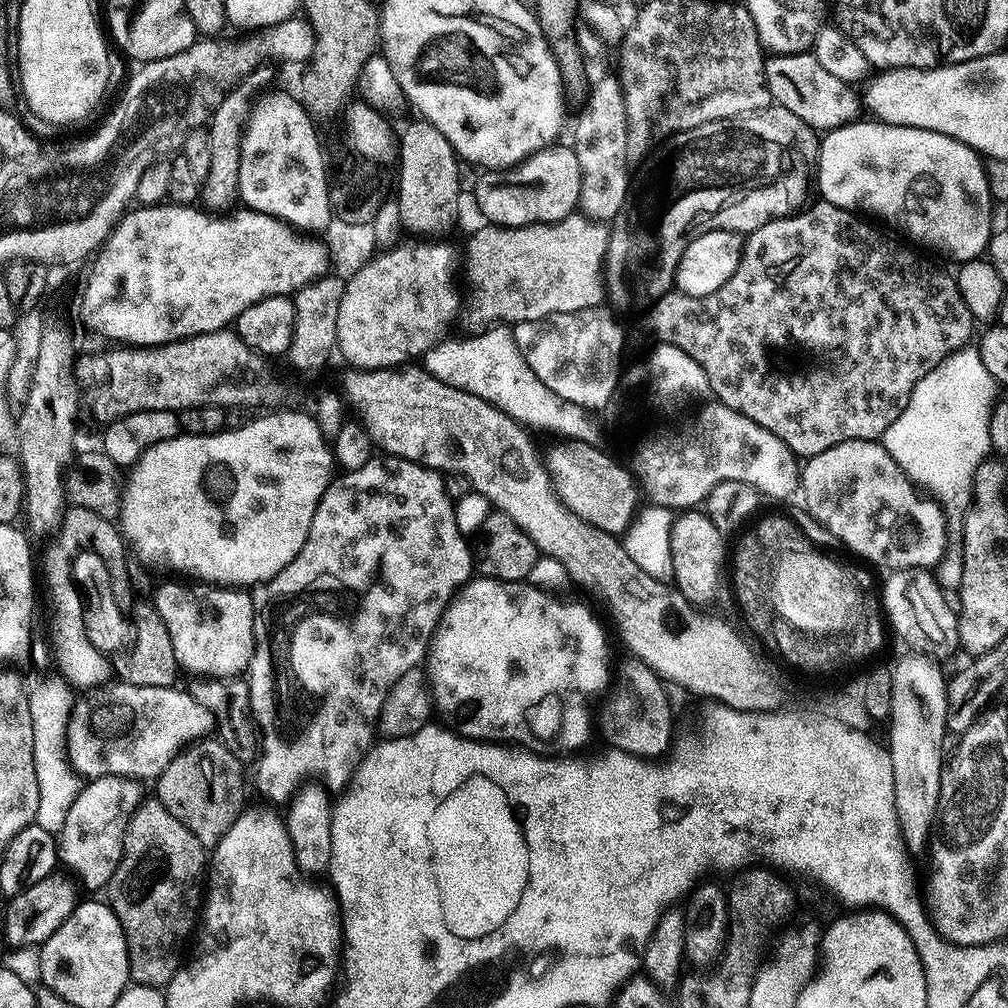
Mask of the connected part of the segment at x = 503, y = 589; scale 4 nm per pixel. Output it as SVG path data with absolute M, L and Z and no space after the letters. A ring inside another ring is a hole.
M473 578L453 596L434 630L432 640L428 644L426 677L435 715L440 715L441 718L439 717L439 719L456 735L464 736L467 740L507 742L509 745L523 746L541 754L572 754L583 749L580 747L588 740L588 703L591 702L592 695L600 687L603 689L610 680L608 640L604 637L603 626L596 621L595 614L586 605L563 604L562 601L556 599L560 598L527 582L493 580L491 578Z

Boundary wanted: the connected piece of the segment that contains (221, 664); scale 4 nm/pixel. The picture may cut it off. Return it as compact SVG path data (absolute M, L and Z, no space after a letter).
M176 582L180 584L164 584L155 589L154 603L158 614L162 614L162 622L166 622L166 630L170 630L170 638L174 642L174 658L177 665L181 669L184 668L188 672L193 672L193 677L196 678L211 678L214 680L227 680L229 678L239 677L241 674L247 673L248 663L252 660L254 654L254 606L252 605L251 595L247 591L237 590L234 588L221 588L219 586L209 586L206 584L197 583L196 588L187 588L187 583Z

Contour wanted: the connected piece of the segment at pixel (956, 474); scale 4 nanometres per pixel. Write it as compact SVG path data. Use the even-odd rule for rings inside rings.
M965 346L946 359L910 394L906 410L885 430L882 443L912 483L940 505L948 521L948 546L934 569L936 581L945 590L959 589L964 570L964 518L972 507L972 485L976 472L989 459L990 418L997 403L998 385L990 370L982 366L980 349Z

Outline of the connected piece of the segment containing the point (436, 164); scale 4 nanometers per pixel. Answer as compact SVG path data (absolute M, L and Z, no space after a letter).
M416 118L413 124L408 124L398 136L400 164L400 181L396 184L394 197L398 202L398 210L401 211L400 228L406 233L413 232L416 238L440 238L443 232L452 228L456 220L456 203L460 200L460 168L456 152L446 142L446 138L429 120Z

